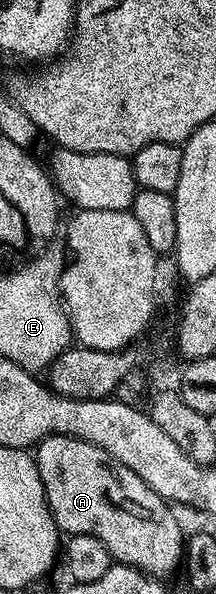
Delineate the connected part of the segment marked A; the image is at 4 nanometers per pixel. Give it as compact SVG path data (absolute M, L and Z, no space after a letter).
M51 435L37 443L34 458L52 519L65 536L98 537L117 564L133 567L153 577L168 577L164 575L170 574L179 563L181 566L186 555L186 534L172 512L175 510L166 500L158 497L158 493L154 493L154 489L150 489L150 485L146 485L134 469L126 469L122 461L114 461L114 457L98 449L98 445L65 435Z

